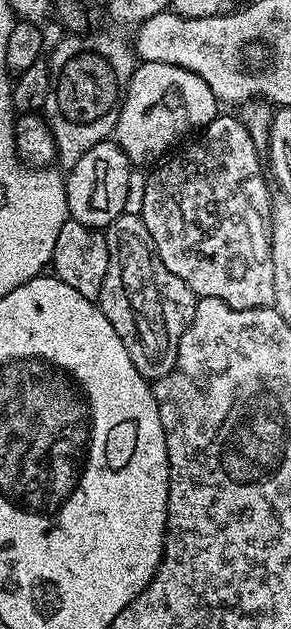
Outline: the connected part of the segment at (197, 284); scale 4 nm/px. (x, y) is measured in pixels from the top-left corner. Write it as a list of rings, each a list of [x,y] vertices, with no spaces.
[[[237,116],[214,117],[197,137],[198,141],[186,143],[191,145],[183,144],[157,166],[159,169],[154,174],[151,172],[147,176],[141,214],[144,227],[148,227],[148,235],[152,235],[164,267],[168,267],[176,279],[184,279],[195,297],[215,297],[233,309],[273,306],[274,268],[270,242],[272,189],[266,186],[262,175],[264,163],[258,159],[260,150],[252,143]]]

